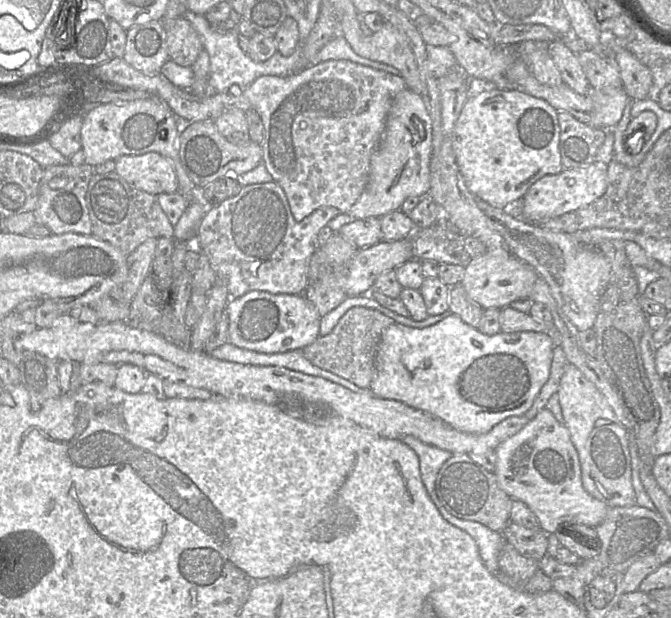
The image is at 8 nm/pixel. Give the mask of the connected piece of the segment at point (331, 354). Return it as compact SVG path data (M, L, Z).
M353 307L339 319L326 336L303 347L304 357L313 365L336 374L360 388L369 388L374 376L374 357L383 331L394 321L372 308Z

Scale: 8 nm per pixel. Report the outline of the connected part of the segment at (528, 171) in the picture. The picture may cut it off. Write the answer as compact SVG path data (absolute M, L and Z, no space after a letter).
M476 87L464 103L451 134L456 164L468 190L476 198L508 211L512 205L524 198L529 188L540 178L560 173L564 168L559 150L558 113L544 99L521 90Z

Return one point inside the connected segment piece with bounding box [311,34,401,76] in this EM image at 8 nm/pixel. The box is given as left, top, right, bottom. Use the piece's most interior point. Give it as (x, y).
(338, 48)

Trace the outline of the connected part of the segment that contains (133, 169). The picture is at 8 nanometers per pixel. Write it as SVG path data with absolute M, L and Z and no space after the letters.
M157 152L122 155L114 161L115 172L139 190L158 195L174 193L179 189L172 164Z

